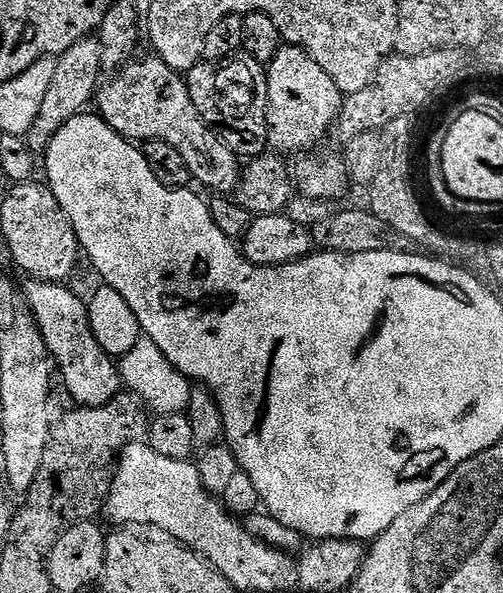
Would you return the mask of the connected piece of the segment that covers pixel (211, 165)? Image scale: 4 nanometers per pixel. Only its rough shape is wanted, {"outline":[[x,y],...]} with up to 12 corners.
{"outline":[[163,59],[129,62],[96,113],[134,143],[162,142],[188,176],[232,195],[242,163]]}

